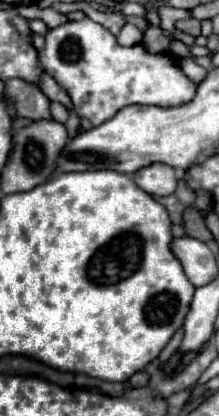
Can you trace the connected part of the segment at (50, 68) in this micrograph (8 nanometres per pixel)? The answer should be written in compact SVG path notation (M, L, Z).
M91 18L83 20L69 20L45 36L45 48L39 52L39 60L43 70L57 80L61 88L65 88L73 100L75 112L87 120L93 122L93 126L99 126L107 122L107 118L113 118L121 108L129 104L153 104L153 106L179 106L187 104L195 94L195 84L181 72L179 64L171 58L171 54L149 54L143 50L141 44L125 48L119 46L115 36L105 30L101 24L93 22Z

